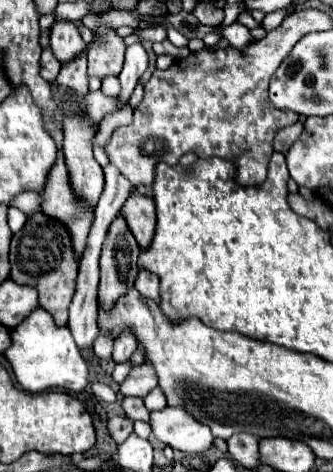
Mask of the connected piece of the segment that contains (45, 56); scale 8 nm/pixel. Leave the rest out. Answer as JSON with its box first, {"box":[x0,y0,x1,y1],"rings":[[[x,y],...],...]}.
{"box":[41,47,61,83],"rings":[[[43,47],[43,53],[41,53],[41,77],[49,83],[55,81],[57,73],[61,69],[61,63],[55,59],[51,47]]]}

